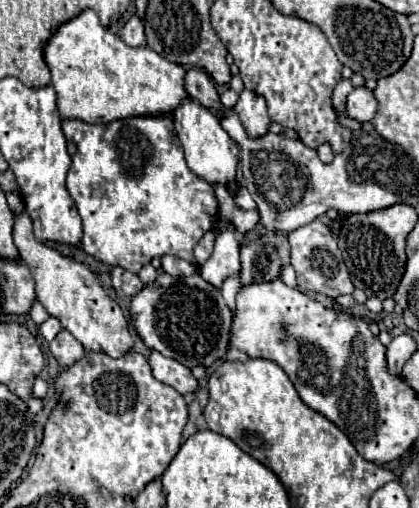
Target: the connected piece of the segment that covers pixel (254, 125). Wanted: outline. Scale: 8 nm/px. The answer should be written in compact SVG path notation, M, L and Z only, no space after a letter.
M244 89L240 93L238 103L234 105L234 111L238 113L238 117L240 117L240 121L246 127L250 137L260 137L260 135L268 133L270 117L268 117L266 99L262 95Z

